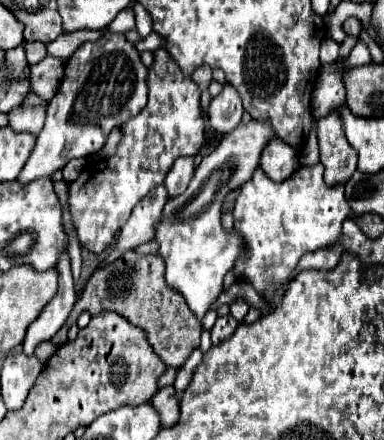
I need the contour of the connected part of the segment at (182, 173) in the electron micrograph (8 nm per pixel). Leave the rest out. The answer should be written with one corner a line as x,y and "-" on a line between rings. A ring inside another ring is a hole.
178,158
164,180
168,198
180,196
186,190
192,174
194,174
194,158

